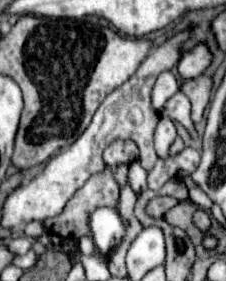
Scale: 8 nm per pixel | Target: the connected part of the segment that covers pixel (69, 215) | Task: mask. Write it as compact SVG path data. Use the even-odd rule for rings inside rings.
M105 166L101 174L93 174L79 190L73 194L73 198L67 202L65 210L45 220L45 230L51 230L59 238L83 238L89 236L87 218L89 212L93 212L99 206L117 206L119 202L119 184L113 176L115 166Z

